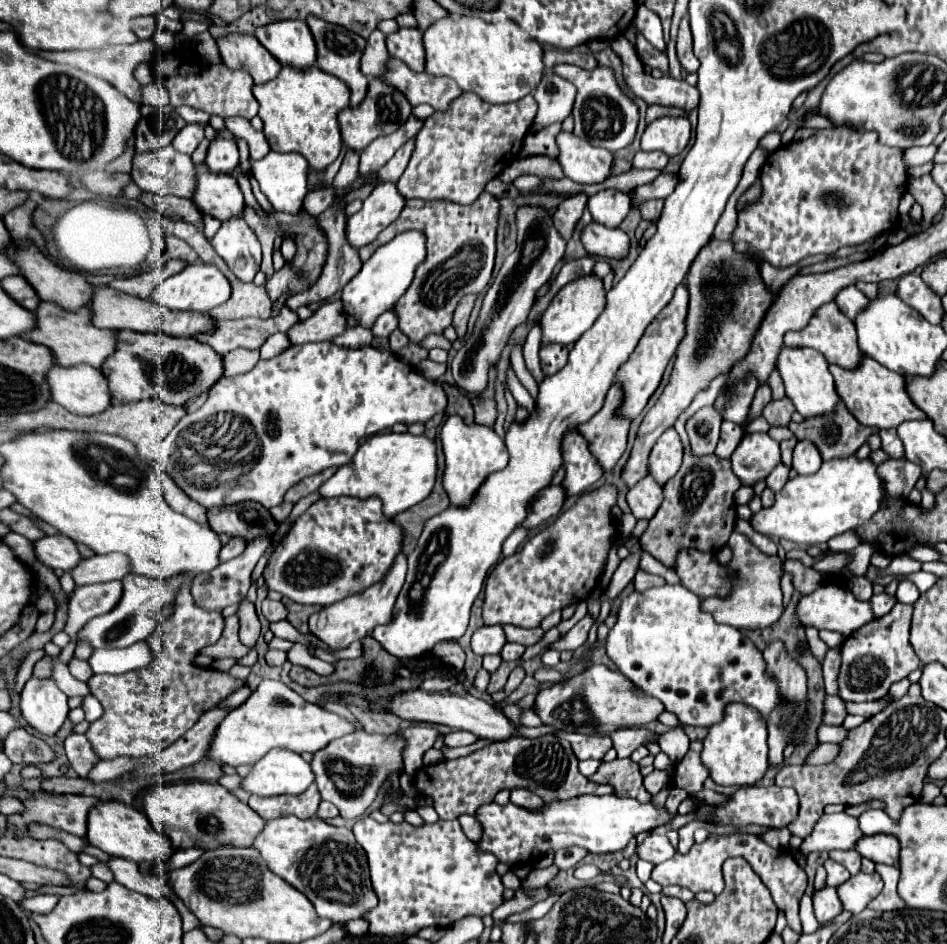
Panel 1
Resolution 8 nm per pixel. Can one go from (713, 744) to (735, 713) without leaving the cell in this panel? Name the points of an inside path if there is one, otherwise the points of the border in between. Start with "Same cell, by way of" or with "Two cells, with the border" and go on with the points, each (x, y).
Same cell, by way of (727, 730)

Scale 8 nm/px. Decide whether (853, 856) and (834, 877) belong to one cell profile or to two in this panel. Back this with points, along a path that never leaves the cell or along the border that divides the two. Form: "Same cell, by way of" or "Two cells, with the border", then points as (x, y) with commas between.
Two cells, with the border (827, 856), (829, 856), (833, 861), (839, 862), (840, 864), (842, 864), (842, 866), (845, 866), (848, 869), (848, 872), (850, 872), (851, 876)

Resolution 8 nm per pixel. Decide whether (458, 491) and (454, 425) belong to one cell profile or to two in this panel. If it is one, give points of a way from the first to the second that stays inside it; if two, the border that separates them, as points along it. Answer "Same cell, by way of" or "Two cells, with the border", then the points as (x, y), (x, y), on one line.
Same cell, by way of (456, 480)

